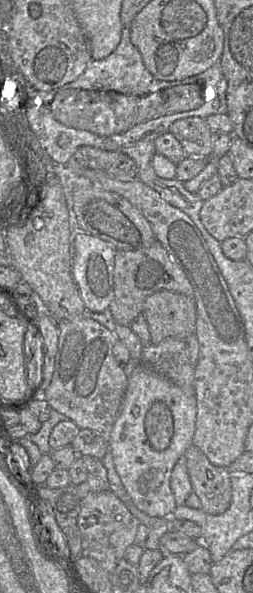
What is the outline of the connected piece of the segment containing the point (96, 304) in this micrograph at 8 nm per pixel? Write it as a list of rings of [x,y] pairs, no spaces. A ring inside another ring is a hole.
[[[85,231],[73,237],[72,277],[87,313],[103,312],[114,298],[113,271],[116,249],[108,242]]]

